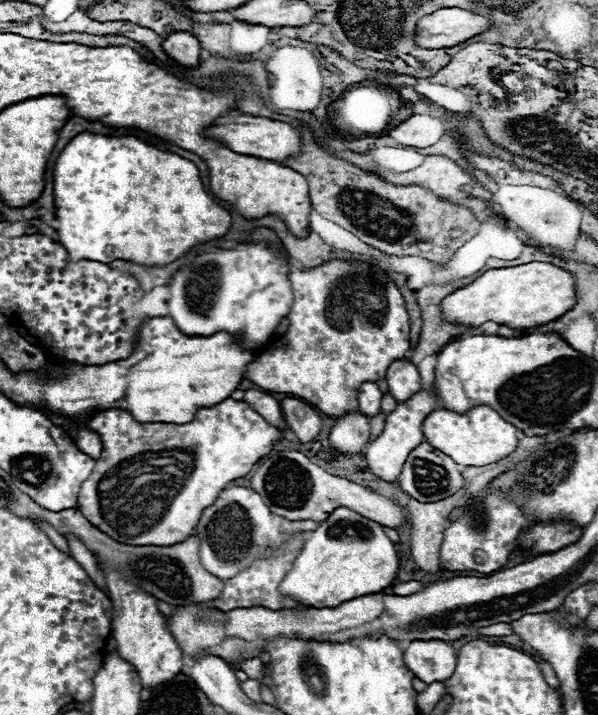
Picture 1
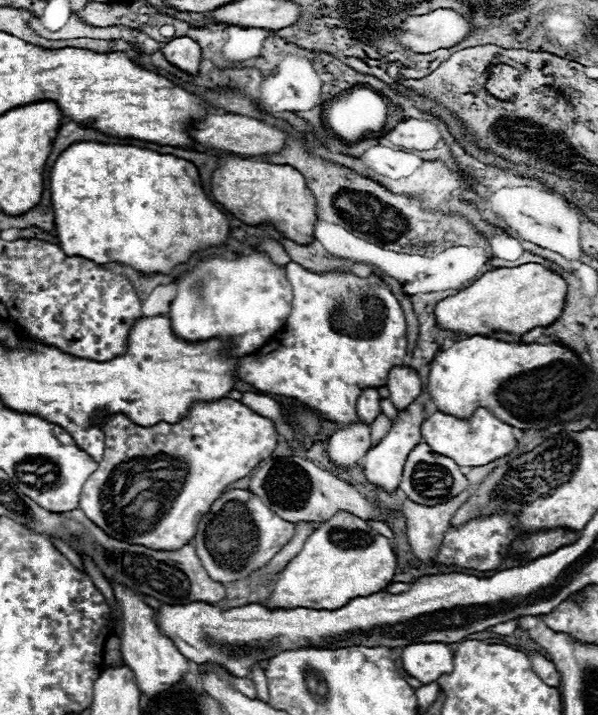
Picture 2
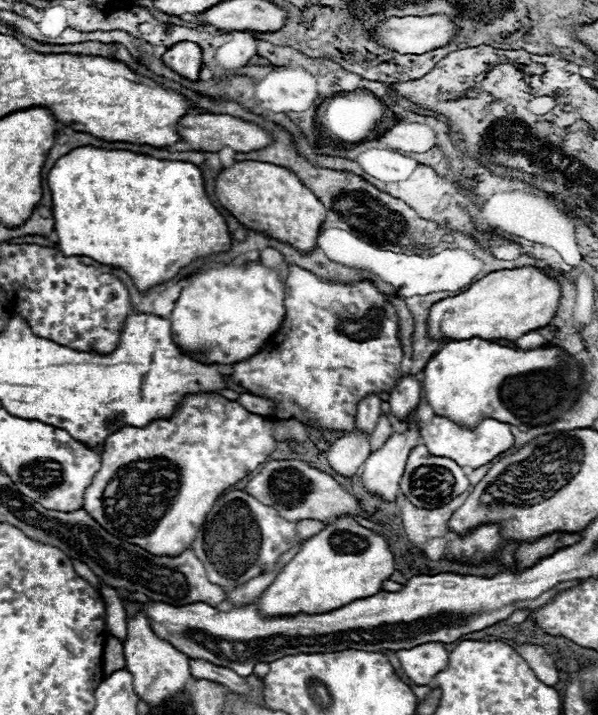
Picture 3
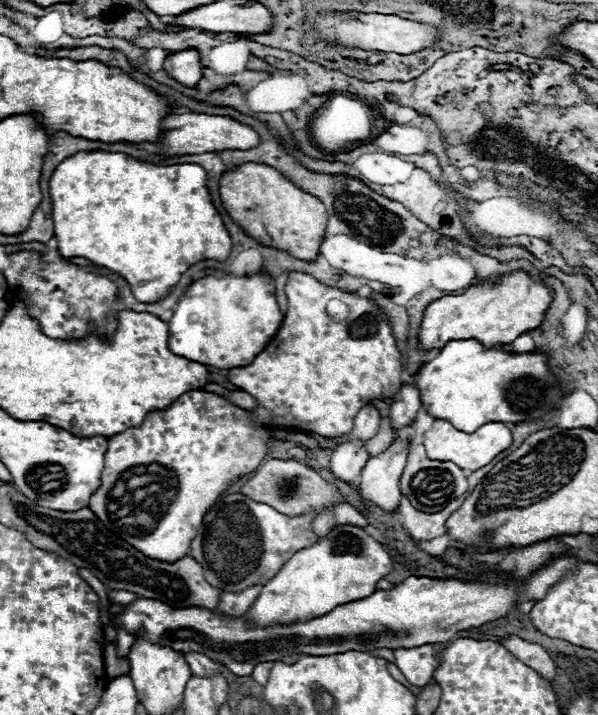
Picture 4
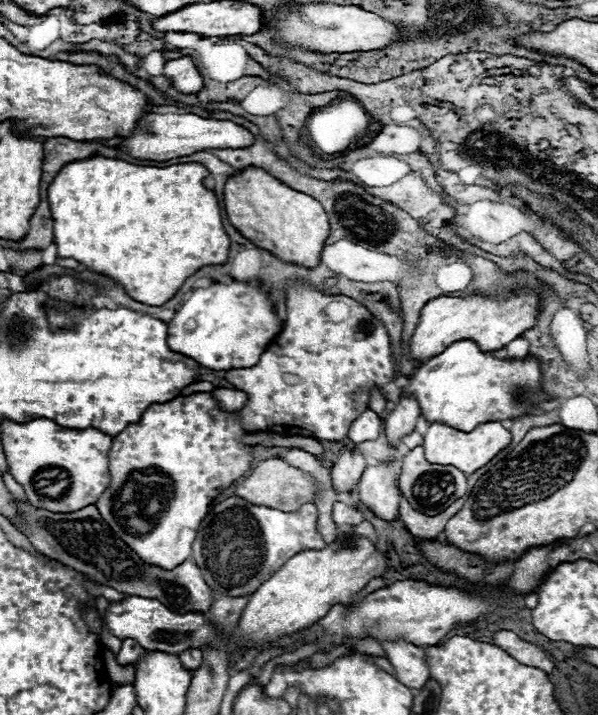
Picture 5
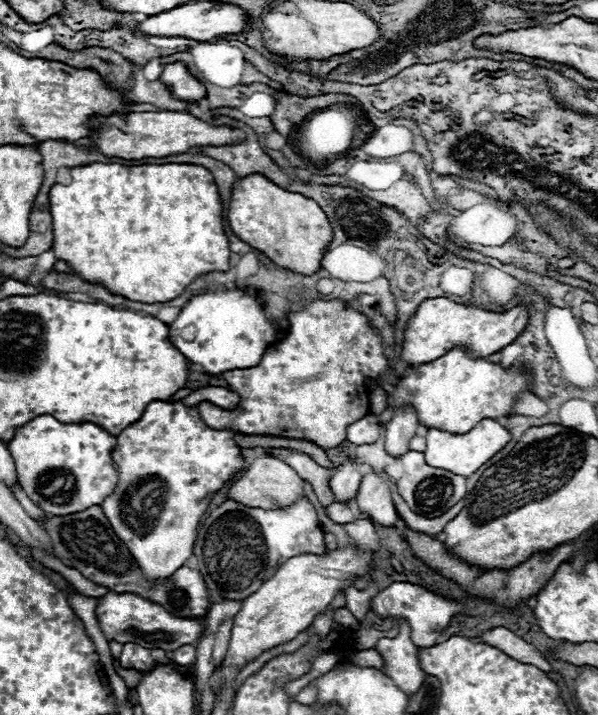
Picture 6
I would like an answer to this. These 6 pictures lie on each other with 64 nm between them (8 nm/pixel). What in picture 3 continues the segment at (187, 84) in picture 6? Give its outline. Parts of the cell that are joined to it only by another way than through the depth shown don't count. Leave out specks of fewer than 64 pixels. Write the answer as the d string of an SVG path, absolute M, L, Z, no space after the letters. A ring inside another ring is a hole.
M180 42L172 48L168 48L166 54L162 56L162 60L170 70L180 74L182 78L196 82L200 76L202 52L194 42Z

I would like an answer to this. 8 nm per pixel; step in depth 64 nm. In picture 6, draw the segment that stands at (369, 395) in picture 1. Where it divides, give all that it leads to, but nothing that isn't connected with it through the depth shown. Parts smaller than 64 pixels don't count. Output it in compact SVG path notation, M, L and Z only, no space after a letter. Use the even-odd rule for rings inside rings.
M366 414L364 418L360 418L358 422L350 424L348 430L346 430L346 440L350 440L352 444L356 446L362 446L362 444L372 444L378 440L382 428L380 424L376 422L376 416L374 414Z

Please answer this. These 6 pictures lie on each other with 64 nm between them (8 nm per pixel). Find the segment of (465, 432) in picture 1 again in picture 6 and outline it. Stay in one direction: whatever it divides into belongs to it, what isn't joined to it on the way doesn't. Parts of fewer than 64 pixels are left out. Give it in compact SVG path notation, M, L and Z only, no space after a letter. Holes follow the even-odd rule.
M486 418L482 422L478 422L468 434L464 436L456 436L456 434L448 434L448 432L442 432L442 430L436 430L436 428L430 428L428 434L426 434L426 450L424 450L424 456L426 456L426 462L428 466L432 468L442 468L442 470L448 470L452 474L458 474L458 476L464 476L468 478L470 474L474 474L484 462L488 462L496 452L500 452L508 442L510 442L510 432L506 428L502 428L496 420L492 418Z

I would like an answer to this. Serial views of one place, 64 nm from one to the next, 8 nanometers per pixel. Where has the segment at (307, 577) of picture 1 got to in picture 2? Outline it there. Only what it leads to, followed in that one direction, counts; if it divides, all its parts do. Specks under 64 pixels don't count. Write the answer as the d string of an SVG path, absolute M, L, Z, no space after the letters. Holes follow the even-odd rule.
M340 512L328 522L322 522L320 528L308 536L302 552L278 574L266 608L336 610L336 606L344 606L344 602L350 602L360 594L376 594L376 590L384 590L392 582L394 570L396 556L388 538L376 534L362 518Z

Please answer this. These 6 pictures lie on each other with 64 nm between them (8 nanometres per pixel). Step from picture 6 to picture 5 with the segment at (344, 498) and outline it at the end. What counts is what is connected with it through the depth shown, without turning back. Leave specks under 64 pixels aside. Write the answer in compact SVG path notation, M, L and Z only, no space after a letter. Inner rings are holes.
M346 450L340 454L338 462L332 466L332 486L338 492L354 492L360 476L366 468L366 460L360 452Z

